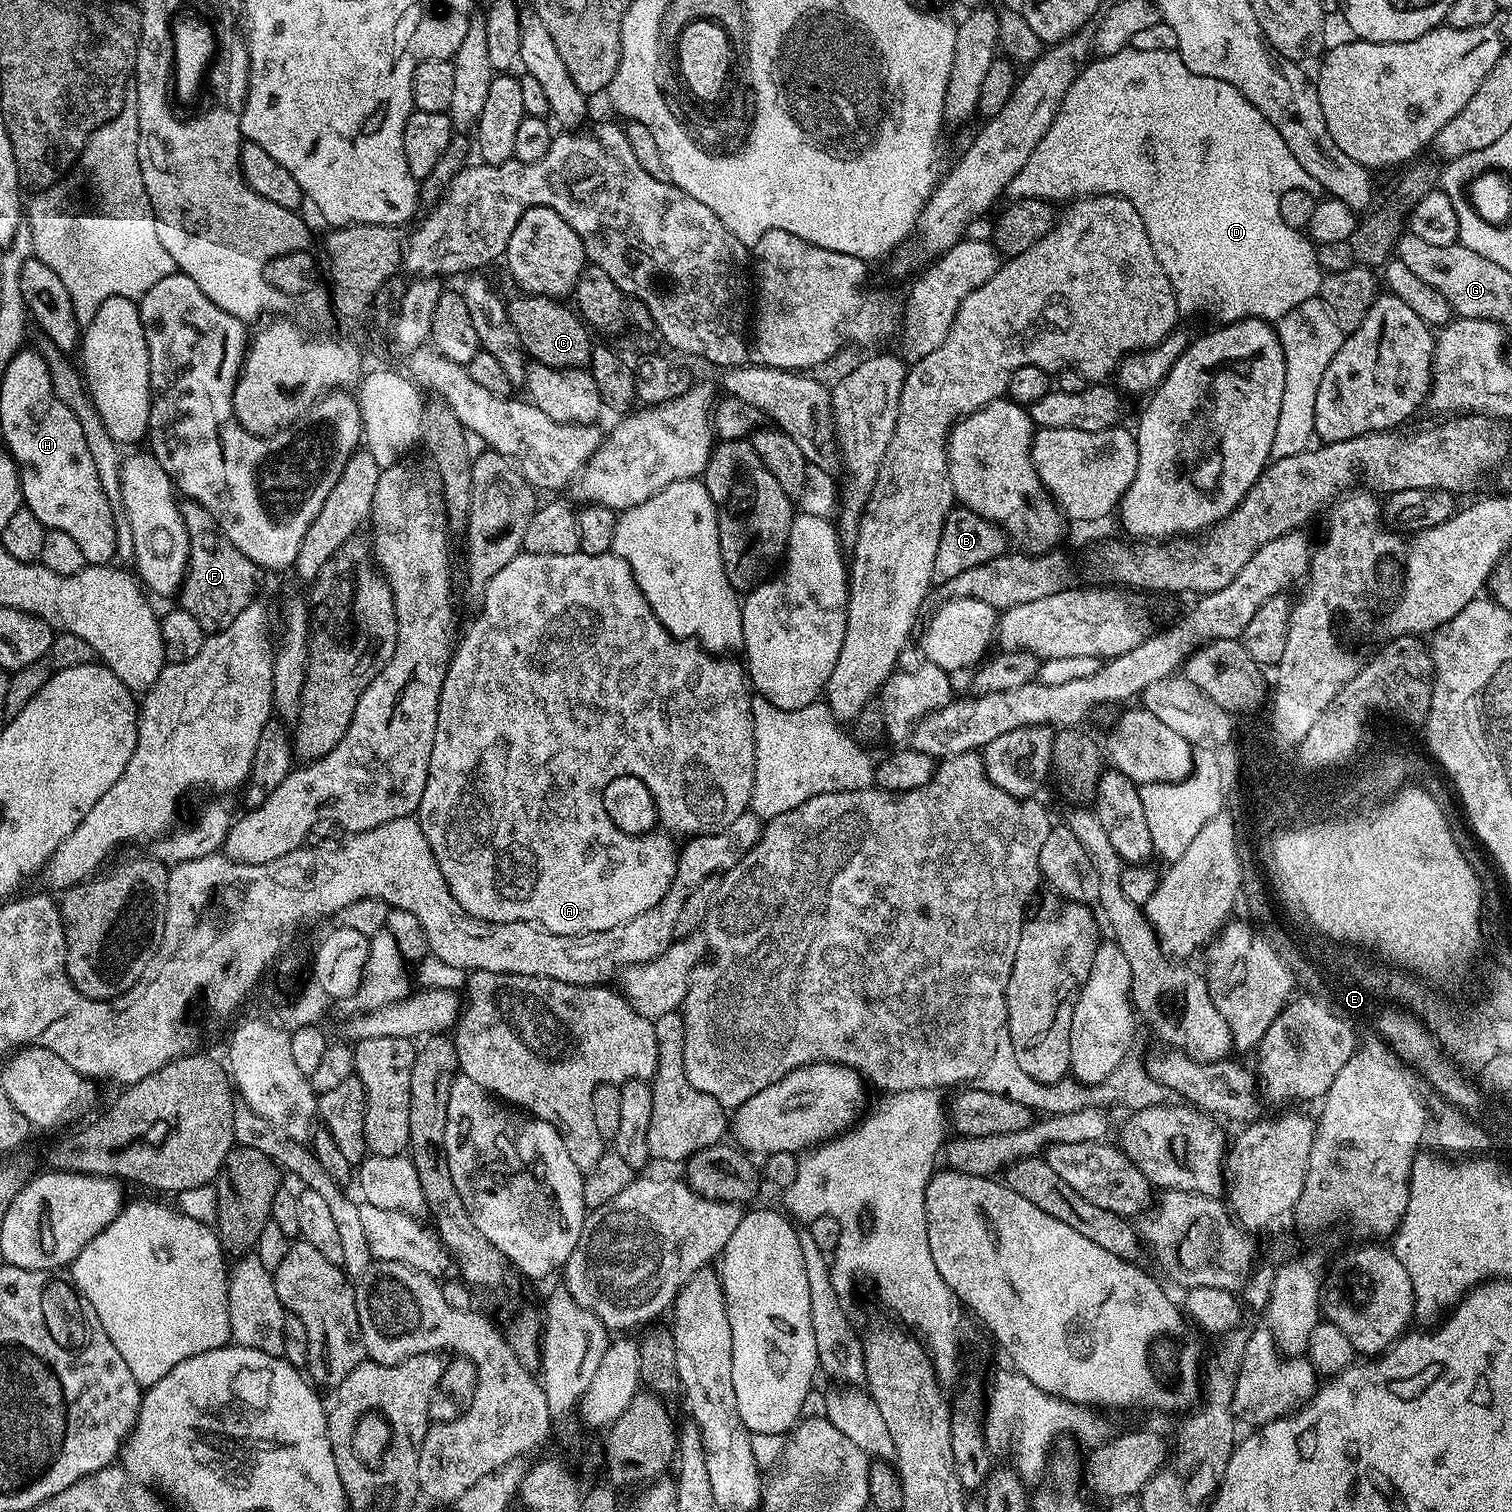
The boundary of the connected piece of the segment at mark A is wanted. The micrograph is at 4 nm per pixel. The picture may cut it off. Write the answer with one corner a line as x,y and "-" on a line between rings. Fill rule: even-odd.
521,551
515,556
494,578
490,578
490,586
486,586
484,604
475,613
476,621
464,632
464,637
459,637
455,645
452,659
448,661
448,672
444,675
444,685
440,695
440,705
438,706
438,726
434,734
434,750
430,750
430,766
428,767
428,777
426,778
426,790
422,790
422,802
418,819
422,834
426,836
426,842
430,844
430,850
438,864
438,870
442,872
442,878
448,883
450,894
462,906
464,912
469,912
474,918
494,922
495,924
505,924
506,922
522,922
523,924
535,924
537,928
543,928
545,932
562,934
563,936
581,936
587,932
605,932
614,930
614,926
622,926
622,922
630,922
630,918
638,918
638,914
646,914
650,906
654,906
666,894
666,890
672,884
672,879
676,873
676,858
678,855
677,845
672,845
672,840
664,832
648,832
645,836
631,836
628,832
623,832
621,825
610,818
604,809
604,795
607,788
614,783
614,778
636,778
650,794
656,803
656,815
659,823
664,823
672,832
677,832
683,838
694,836
709,836
712,832
721,832
724,828
734,822
744,812
749,811
752,802
752,787
754,786
754,722
752,721
752,698
750,691
750,681
746,675
746,668
743,663
735,664
732,658
721,658
716,654
709,654
703,648
692,642
685,642
680,638
669,636
668,632
652,613
651,606
646,602
642,590
634,582
634,574
622,558
606,554
586,554
585,552
575,552
574,554
534,554
533,552

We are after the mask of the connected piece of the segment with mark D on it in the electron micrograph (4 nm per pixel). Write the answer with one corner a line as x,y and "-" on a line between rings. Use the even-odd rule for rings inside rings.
1131,46
1123,48
1118,54
1106,57
1108,73
1085,71
1070,86
1060,113
1056,115
1054,134
1046,135
1042,142
1030,154
1026,166
1018,170
1018,174
1010,181
1007,195
1017,200
1047,200
1071,202
1086,196
1123,196
1138,210
1138,218
1142,218
1142,226
1146,226
1146,234
1150,234
1150,242
1154,246
1154,254
1158,262
1162,262
1162,270
1166,270
1166,278
1170,278
1170,286
1176,295
1176,307
1184,312
1212,312
1216,322
1232,324
1236,320
1258,318
1269,322
1279,322
1294,306
1302,306
1302,302
1317,299
1325,273
1322,271
1316,248
1307,235
1297,229
1286,226
1282,222
1280,203
1286,190
1306,188
1311,196
1319,197
1322,189
1315,178
1310,178
1302,166
1298,166
1298,158
1290,154
1290,146
1286,146
1282,134
1263,114
1250,103
1245,96
1230,82
1218,82
1218,78
1206,78
1186,70
1186,62
1182,62
1179,52
1166,50
1138,50

